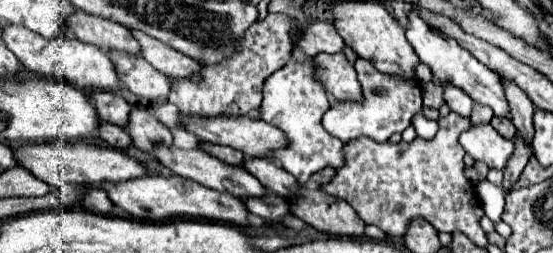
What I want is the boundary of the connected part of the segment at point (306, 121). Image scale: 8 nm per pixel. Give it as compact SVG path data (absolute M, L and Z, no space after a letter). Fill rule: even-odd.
M314 59L290 61L264 81L264 99L260 105L260 119L272 123L286 135L286 147L272 151L272 157L282 163L282 169L296 177L298 183L306 185L310 175L322 171L324 167L344 165L344 143L326 133L320 119L330 107L330 97L322 81L314 77Z

